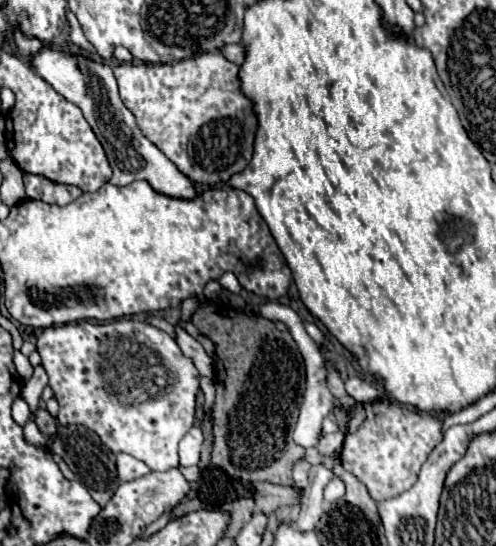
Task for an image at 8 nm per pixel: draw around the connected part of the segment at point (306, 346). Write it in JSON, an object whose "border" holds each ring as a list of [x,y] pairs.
{"border":[[[270,301],[270,303],[264,303],[260,307],[260,315],[266,317],[266,319],[274,319],[274,321],[282,321],[286,323],[286,327],[290,329],[302,357],[304,357],[304,363],[306,363],[306,393],[304,393],[304,401],[302,401],[302,407],[300,407],[300,417],[298,417],[298,423],[296,423],[296,429],[294,429],[294,441],[302,447],[314,447],[318,445],[318,439],[322,437],[322,421],[324,417],[338,405],[334,395],[330,393],[328,385],[326,385],[326,375],[328,375],[328,369],[326,369],[326,361],[318,349],[318,345],[310,339],[310,335],[306,333],[304,325],[302,325],[302,319],[298,317],[298,313],[294,313],[290,307],[282,305],[282,303],[276,303],[276,301]]]}

